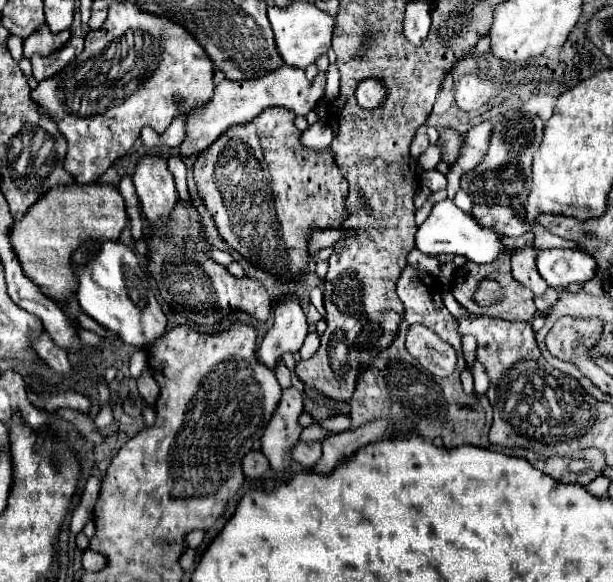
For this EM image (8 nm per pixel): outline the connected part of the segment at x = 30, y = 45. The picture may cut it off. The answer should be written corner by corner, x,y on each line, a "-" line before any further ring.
44,23
40,25
40,29
36,33
32,33
28,39
24,39
24,55
32,57
34,53
40,55
50,55
54,49
60,49
66,41
70,39
70,31
62,31
58,35
54,35
50,31
50,27

